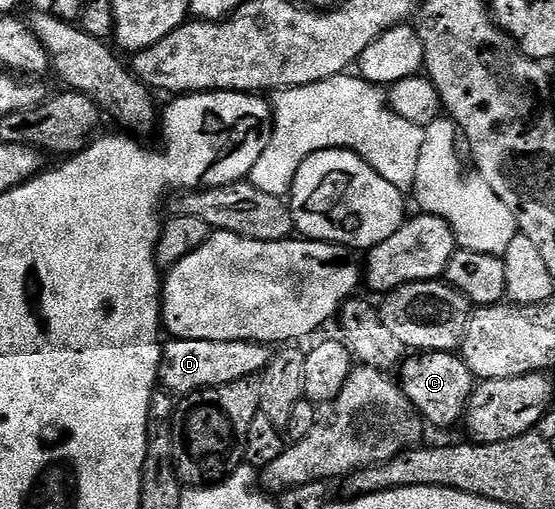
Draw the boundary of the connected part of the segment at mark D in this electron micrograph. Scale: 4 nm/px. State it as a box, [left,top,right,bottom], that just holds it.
[158,338,273,397]

